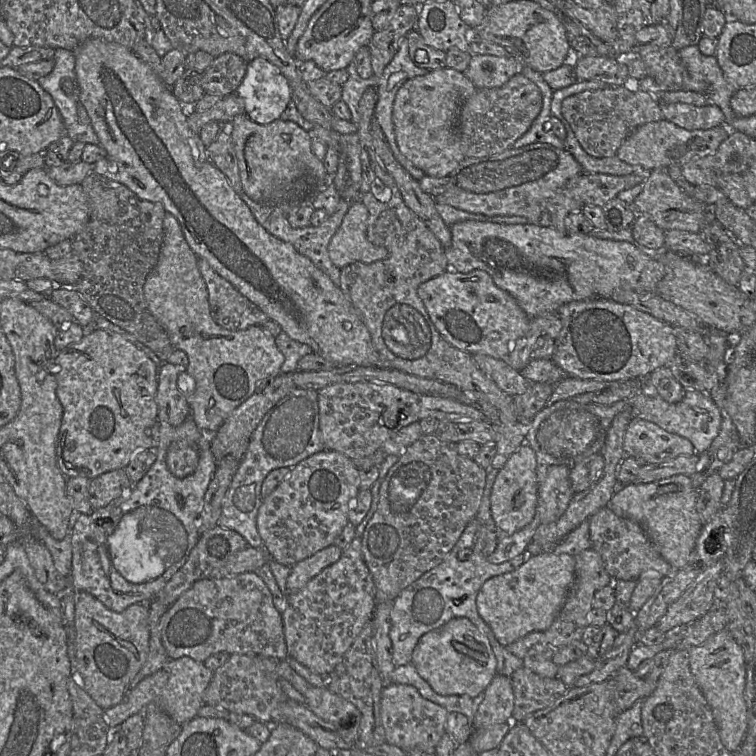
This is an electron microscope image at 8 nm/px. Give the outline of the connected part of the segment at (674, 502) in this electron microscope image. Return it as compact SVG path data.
M675 475L650 483L619 485L608 508L618 517L638 523L661 557L679 570L693 558L703 528L696 509L697 496L698 490L693 487L691 477Z

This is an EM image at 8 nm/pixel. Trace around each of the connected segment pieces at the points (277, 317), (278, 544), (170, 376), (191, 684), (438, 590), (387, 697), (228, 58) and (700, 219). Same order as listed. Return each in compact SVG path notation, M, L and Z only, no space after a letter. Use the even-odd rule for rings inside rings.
M91 38L74 51L80 101L99 139L101 156L93 172L119 182L140 199L160 203L178 220L184 237L198 258L204 258L223 278L273 319L291 339L307 344L336 366L379 366L371 335L360 314L341 288L295 248L270 234L210 160L207 147L188 125L188 109L158 75L131 49Z
M332 450L312 454L291 468L285 479L263 499L258 510L257 528L269 556L292 567L316 552L334 544L348 523L348 510L359 492L360 476L354 461Z
M169 361L163 363L156 395L159 422L179 426L191 416L188 397L178 385L178 377L186 371L187 367L183 365Z
M189 657L170 660L157 672L145 677L117 705L104 710L105 720L110 728L119 729L120 725L130 716L142 713L150 703L158 704L175 722L184 725L197 717L204 705L204 693L213 677L213 671Z
M489 468L486 471L484 493L475 519L467 525L455 546L438 566L424 573L393 600L389 637L392 642L393 663L396 668L411 663L413 650L424 634L442 627L453 618L469 619L487 637L496 657L497 675L511 677L516 670L523 667L523 660L508 652L506 647L499 643L492 629L481 618L477 610L476 598L482 585L492 577L518 569L527 558L527 554L523 554L509 561L493 564L482 554L485 541L478 536L478 524L491 531L497 531L490 504L491 490L499 470ZM465 548L472 548L471 558L467 561L460 561L457 554Z
M391 684L381 693L380 715L385 732L385 740L405 752L422 750L436 752L436 747L444 734L449 712L443 707L423 698L418 690L410 685Z
M224 53L213 59L202 74L205 94L227 97L235 93L243 80L248 63L234 53Z
M655 169L646 174L642 191L631 206L636 213L650 216L664 231L682 230L701 233L706 225L706 214L712 212L715 217L713 209L708 209L705 205L684 193L666 169Z

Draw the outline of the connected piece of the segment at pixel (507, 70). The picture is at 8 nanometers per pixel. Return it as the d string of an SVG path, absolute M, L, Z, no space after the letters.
M472 54L465 74L477 89L497 88L523 69L524 63L517 57Z

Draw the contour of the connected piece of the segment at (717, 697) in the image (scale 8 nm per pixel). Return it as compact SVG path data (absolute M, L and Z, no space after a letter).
M724 629L702 644L689 649L691 672L702 691L715 720L722 744L730 752L739 750L747 735L747 707L745 701L746 662L742 648Z

